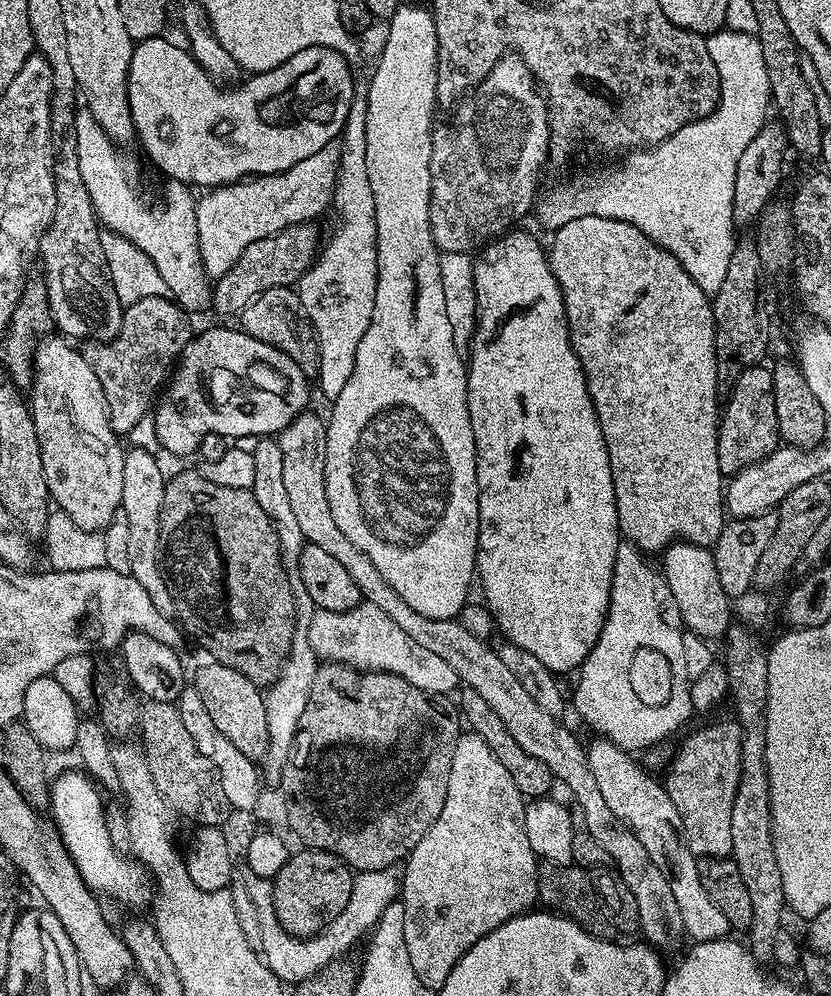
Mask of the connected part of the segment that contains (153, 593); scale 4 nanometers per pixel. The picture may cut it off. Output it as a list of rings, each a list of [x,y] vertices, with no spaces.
[[[132,446],[125,451],[122,466],[122,502],[120,507],[125,522],[130,530],[130,558],[132,559],[131,575],[136,577],[146,594],[156,604],[167,605],[170,600],[170,585],[165,573],[156,565],[156,559],[161,559],[162,545],[160,543],[160,511],[164,501],[164,485],[166,475],[160,469],[158,461],[152,457],[149,449]]]

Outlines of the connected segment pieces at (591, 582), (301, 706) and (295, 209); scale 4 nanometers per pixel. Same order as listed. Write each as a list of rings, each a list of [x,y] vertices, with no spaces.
[[[512,230],[495,239],[475,257],[472,273],[476,287],[476,311],[478,319],[476,332],[472,335],[468,370],[468,409],[470,426],[476,439],[476,481],[480,495],[480,546],[476,550],[476,571],[478,584],[484,587],[484,600],[488,603],[491,619],[495,627],[504,631],[507,643],[534,654],[542,666],[554,674],[579,669],[590,650],[598,642],[608,618],[608,599],[612,590],[614,558],[622,542],[614,482],[610,470],[610,454],[602,426],[596,417],[596,407],[588,393],[588,380],[584,377],[584,367],[572,348],[572,338],[568,330],[568,319],[564,309],[564,295],[560,283],[554,278],[550,256],[540,249],[540,244],[528,232]]]
[[[297,634],[292,639],[292,648],[288,651],[288,659],[280,669],[279,676],[264,692],[268,735],[268,749],[262,761],[262,780],[265,785],[279,785],[282,770],[288,764],[288,756],[292,753],[292,739],[296,737],[296,730],[300,727],[302,710],[306,710],[306,702],[310,698],[310,686],[314,682],[317,667],[318,657],[308,645],[307,635]]]
[[[333,142],[318,150],[318,154],[310,154],[310,158],[302,158],[302,162],[294,162],[290,170],[275,172],[273,176],[257,176],[244,178],[235,184],[225,184],[214,188],[200,196],[197,206],[198,240],[201,248],[201,260],[205,270],[212,278],[224,276],[238,262],[238,258],[250,246],[250,242],[258,242],[267,236],[278,234],[283,228],[292,224],[306,224],[315,221],[315,216],[323,214],[333,203],[336,184],[340,175],[339,143]]]

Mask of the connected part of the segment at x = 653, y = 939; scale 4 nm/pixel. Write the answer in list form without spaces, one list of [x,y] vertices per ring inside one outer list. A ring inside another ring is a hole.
[[[313,410],[299,412],[289,424],[278,434],[278,441],[282,450],[283,485],[290,498],[291,509],[294,510],[296,521],[301,526],[301,534],[307,543],[322,546],[326,554],[331,554],[350,574],[352,584],[358,586],[361,597],[367,603],[378,606],[382,614],[390,614],[398,627],[403,630],[413,642],[419,642],[425,650],[438,654],[454,670],[457,681],[461,685],[474,689],[482,698],[486,698],[490,710],[502,718],[506,730],[510,730],[510,738],[518,742],[518,746],[526,754],[534,754],[538,762],[546,762],[552,771],[553,777],[560,780],[572,791],[571,799],[583,807],[586,813],[586,826],[598,846],[610,854],[615,871],[630,886],[630,894],[634,894],[634,902],[638,902],[638,929],[641,936],[651,947],[657,950],[676,948],[686,940],[682,913],[678,911],[678,901],[670,890],[670,882],[666,882],[666,874],[654,866],[654,858],[646,854],[646,846],[638,842],[638,838],[630,831],[627,824],[617,820],[614,810],[606,806],[602,799],[602,790],[598,790],[598,782],[594,782],[594,774],[590,774],[588,754],[585,745],[576,741],[576,736],[568,728],[560,725],[561,721],[555,716],[546,714],[530,694],[526,694],[522,682],[514,678],[510,666],[498,658],[495,647],[491,643],[480,640],[459,619],[431,620],[406,606],[398,595],[398,590],[378,574],[378,566],[370,562],[338,526],[334,526],[334,514],[330,514],[330,506],[326,498],[326,482],[324,481],[324,467],[326,466],[326,434],[328,433],[325,421]]]

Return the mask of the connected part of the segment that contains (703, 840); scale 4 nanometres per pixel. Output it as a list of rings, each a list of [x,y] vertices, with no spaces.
[[[728,718],[721,724],[708,724],[700,728],[680,748],[680,753],[668,768],[668,777],[663,777],[664,789],[670,794],[670,802],[678,810],[684,827],[684,840],[697,858],[705,856],[731,857],[730,810],[734,810],[734,794],[738,794],[738,778],[742,762],[742,730],[735,719]]]

